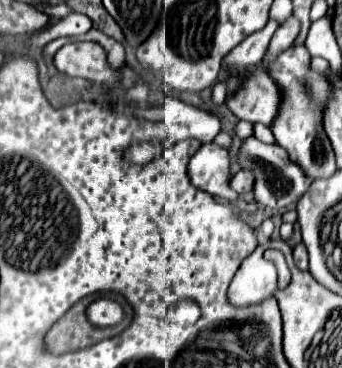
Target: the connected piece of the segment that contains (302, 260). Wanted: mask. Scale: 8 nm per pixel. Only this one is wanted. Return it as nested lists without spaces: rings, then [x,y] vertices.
[[[303,243],[295,245],[293,249],[293,259],[295,259],[295,265],[301,269],[301,271],[307,271],[307,249]]]

